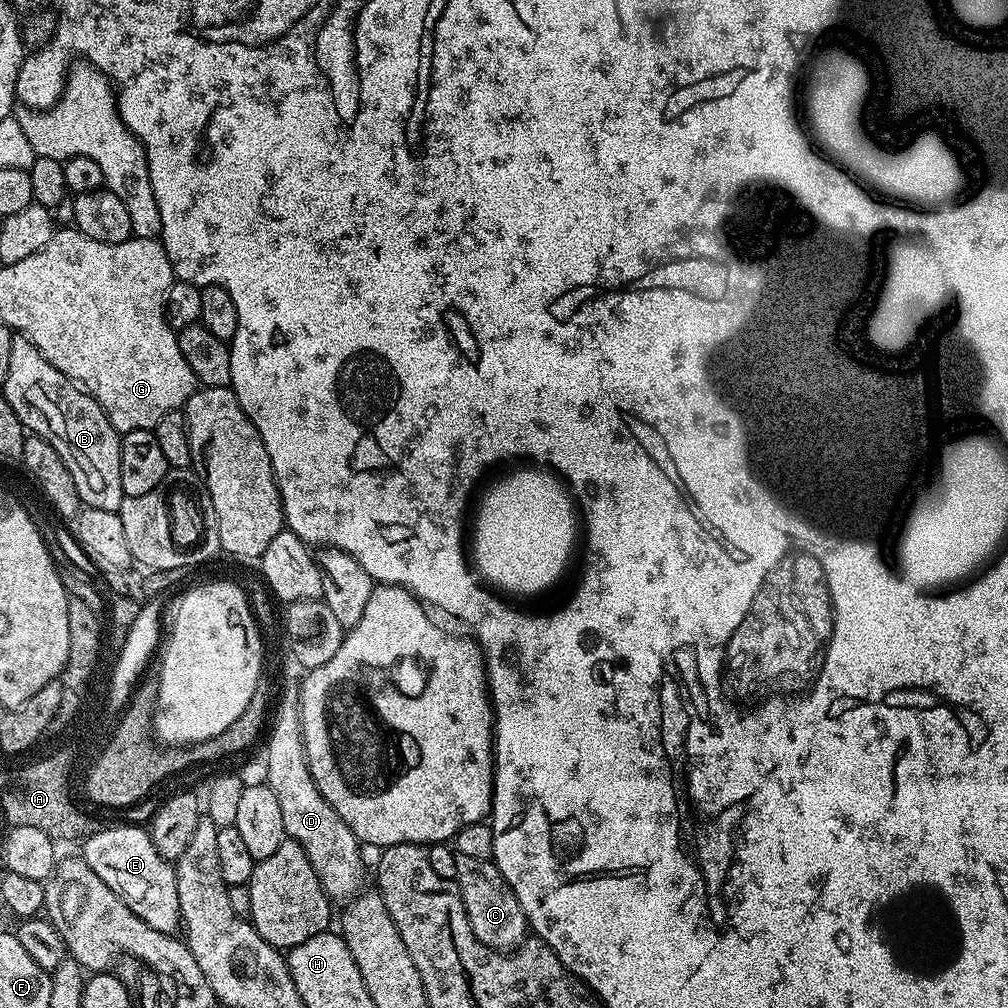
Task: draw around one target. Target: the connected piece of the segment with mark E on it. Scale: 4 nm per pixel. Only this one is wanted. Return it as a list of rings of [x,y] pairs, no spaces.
[[[135,824],[107,827],[101,827],[83,841],[82,858],[146,926],[154,926],[159,932],[175,933],[181,927],[175,867],[158,854],[151,835],[143,827]]]

